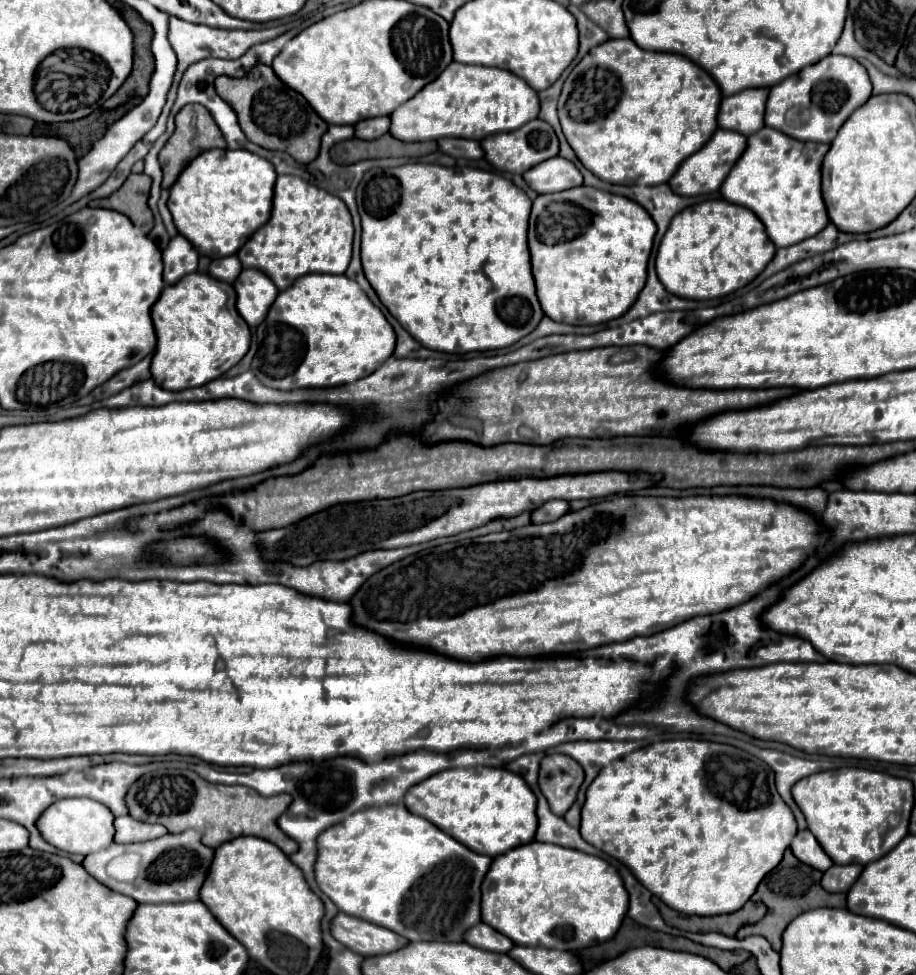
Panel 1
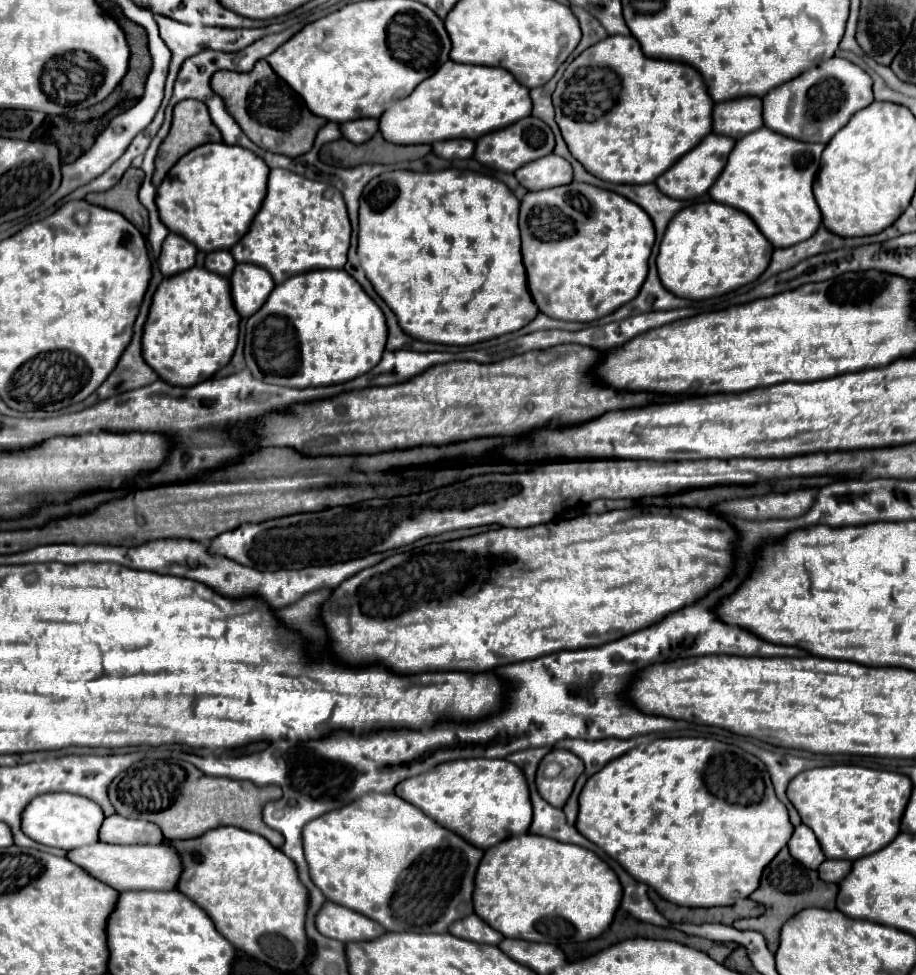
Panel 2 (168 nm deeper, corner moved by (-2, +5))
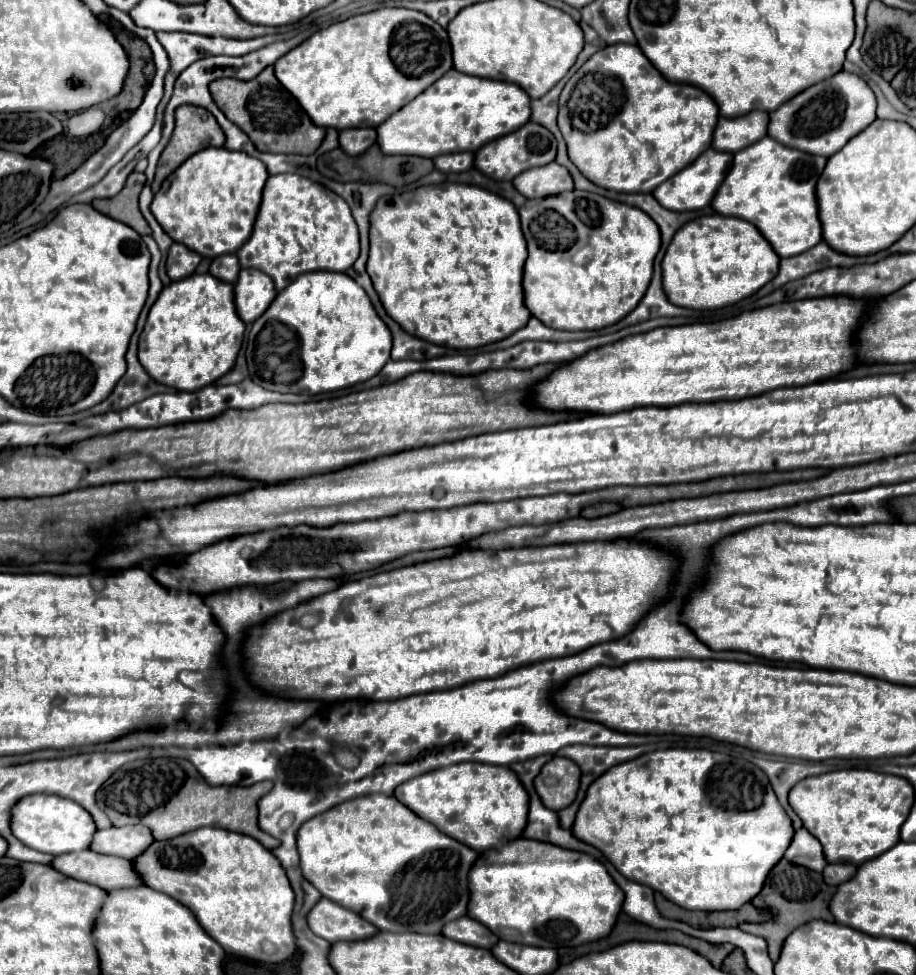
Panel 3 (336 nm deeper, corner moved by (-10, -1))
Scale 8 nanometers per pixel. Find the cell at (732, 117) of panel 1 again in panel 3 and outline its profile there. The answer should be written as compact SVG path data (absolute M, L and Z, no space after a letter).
M748 112L746 116L738 116L734 120L720 118L714 130L712 148L718 152L738 152L760 138L766 136L768 114L766 112Z

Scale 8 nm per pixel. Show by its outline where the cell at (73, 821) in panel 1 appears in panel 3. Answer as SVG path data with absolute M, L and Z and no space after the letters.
M30 794L20 798L10 812L10 830L28 848L52 856L86 850L92 834L96 832L94 820L90 820L90 814L84 812L84 808L78 808L78 804L74 804L72 800L52 794Z

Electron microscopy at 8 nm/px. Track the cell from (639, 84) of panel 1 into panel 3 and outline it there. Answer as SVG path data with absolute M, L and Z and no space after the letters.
M612 44L606 46L602 50L598 50L594 56L590 56L582 68L578 68L578 72L566 82L562 94L560 94L560 112L558 112L558 128L566 140L568 146L568 156L572 160L572 164L596 186L606 188L606 190L616 190L616 192L652 192L658 184L666 182L670 176L678 174L682 168L686 168L688 164L692 164L704 150L710 148L710 140L714 134L718 122L718 106L714 104L714 100L710 100L710 96L706 96L706 92L702 92L700 88L694 88L690 84L670 84L652 64L650 60L646 60L646 56L642 56L642 50L636 44Z

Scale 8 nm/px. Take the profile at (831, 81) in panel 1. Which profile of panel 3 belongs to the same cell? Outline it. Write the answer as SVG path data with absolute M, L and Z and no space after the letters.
M838 72L828 80L822 80L792 100L784 102L780 108L770 112L768 136L816 156L836 154L850 138L860 134L868 124L876 120L876 98L870 86L856 74Z

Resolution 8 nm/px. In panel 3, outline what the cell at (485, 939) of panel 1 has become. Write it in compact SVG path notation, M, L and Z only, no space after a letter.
M462 916L462 918L446 924L442 928L442 934L450 940L478 946L478 948L492 948L498 942L498 938L486 926L478 924L476 920L468 918L468 916Z

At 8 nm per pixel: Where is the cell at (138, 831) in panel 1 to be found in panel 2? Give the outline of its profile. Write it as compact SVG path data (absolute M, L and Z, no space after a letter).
M110 816L104 820L100 828L102 842L118 842L118 844L138 844L138 842L162 842L162 830L144 820L130 820L124 816Z

